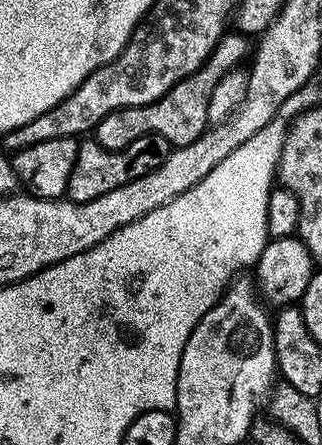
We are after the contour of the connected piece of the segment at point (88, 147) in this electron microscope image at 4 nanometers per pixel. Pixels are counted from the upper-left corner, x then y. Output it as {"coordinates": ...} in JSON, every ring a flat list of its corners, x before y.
{"coordinates":[[144,134,136,138,124,150,104,150,92,138,86,138,78,145,76,166,72,166,72,174,68,178,66,196,80,202,92,202,92,198,100,198,100,194,108,194,108,190,116,190,116,186,124,186,124,182,132,182,132,178,144,178,156,166,164,166,164,158,172,150,168,138,160,138,160,134]]}

